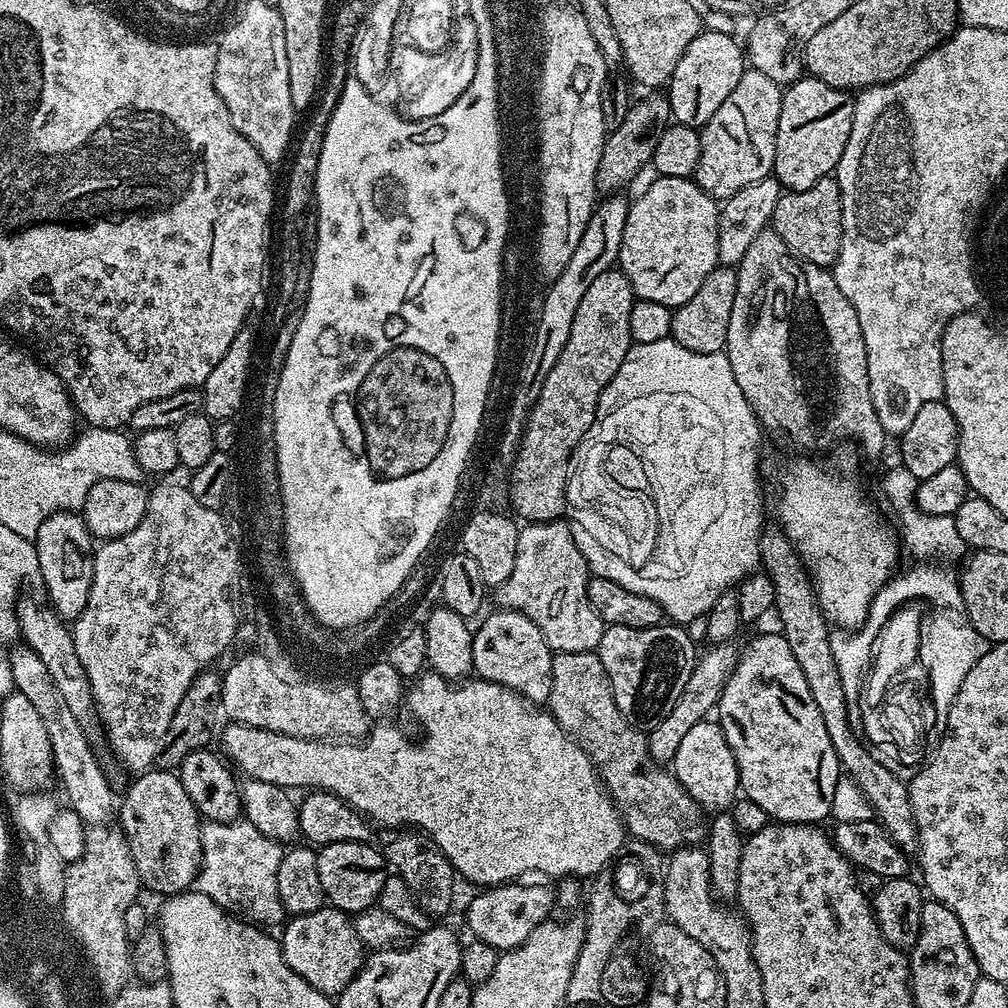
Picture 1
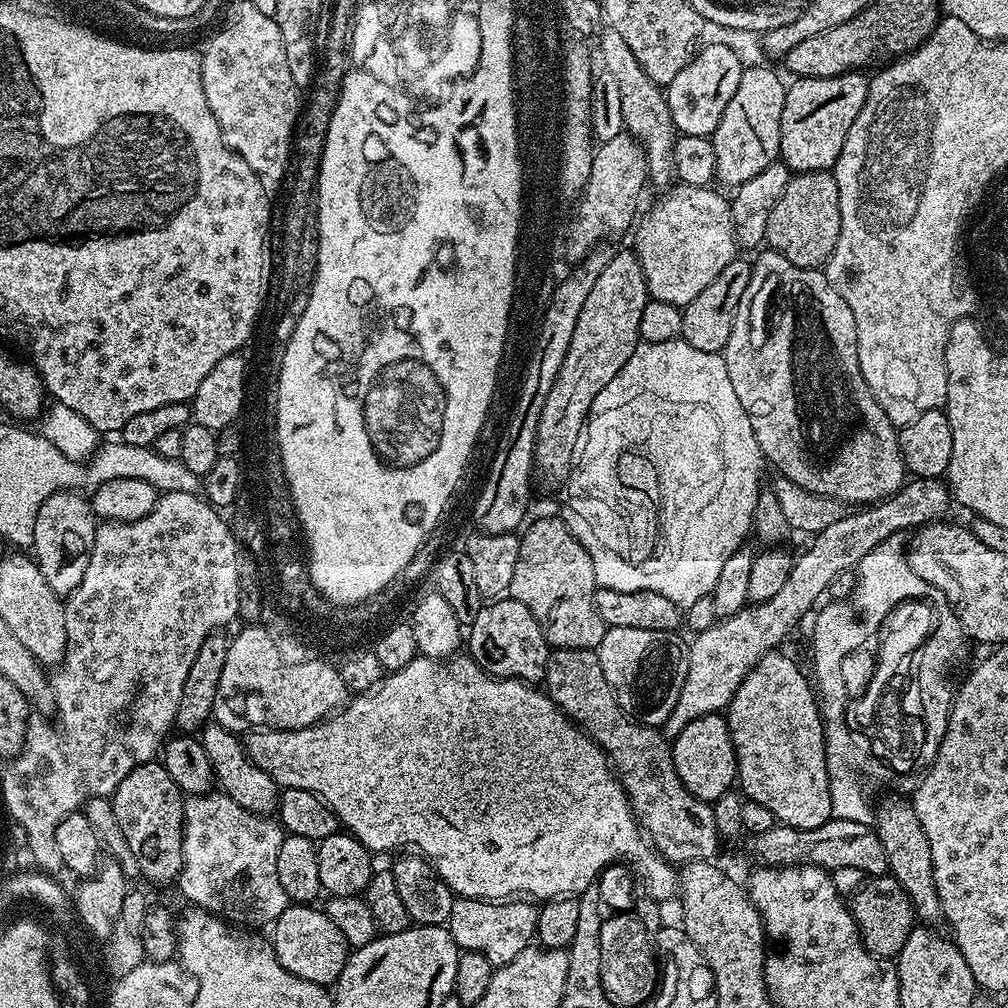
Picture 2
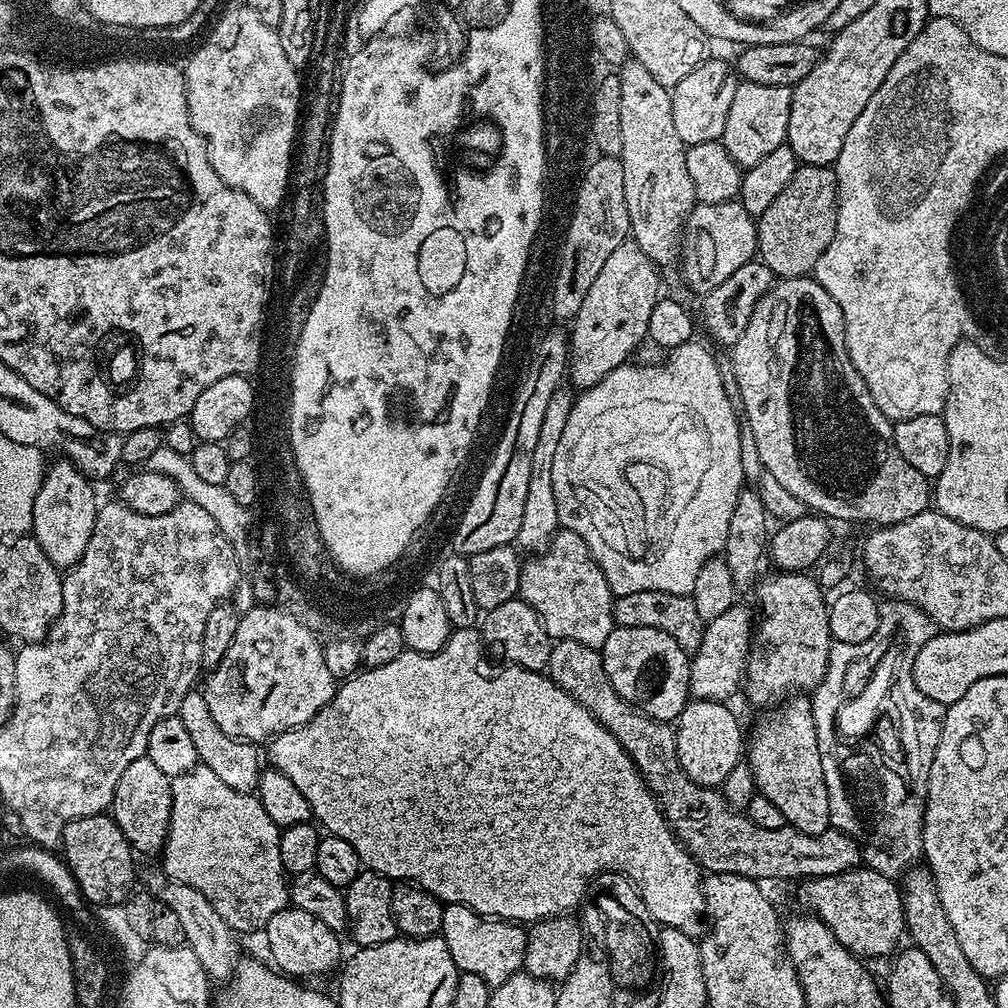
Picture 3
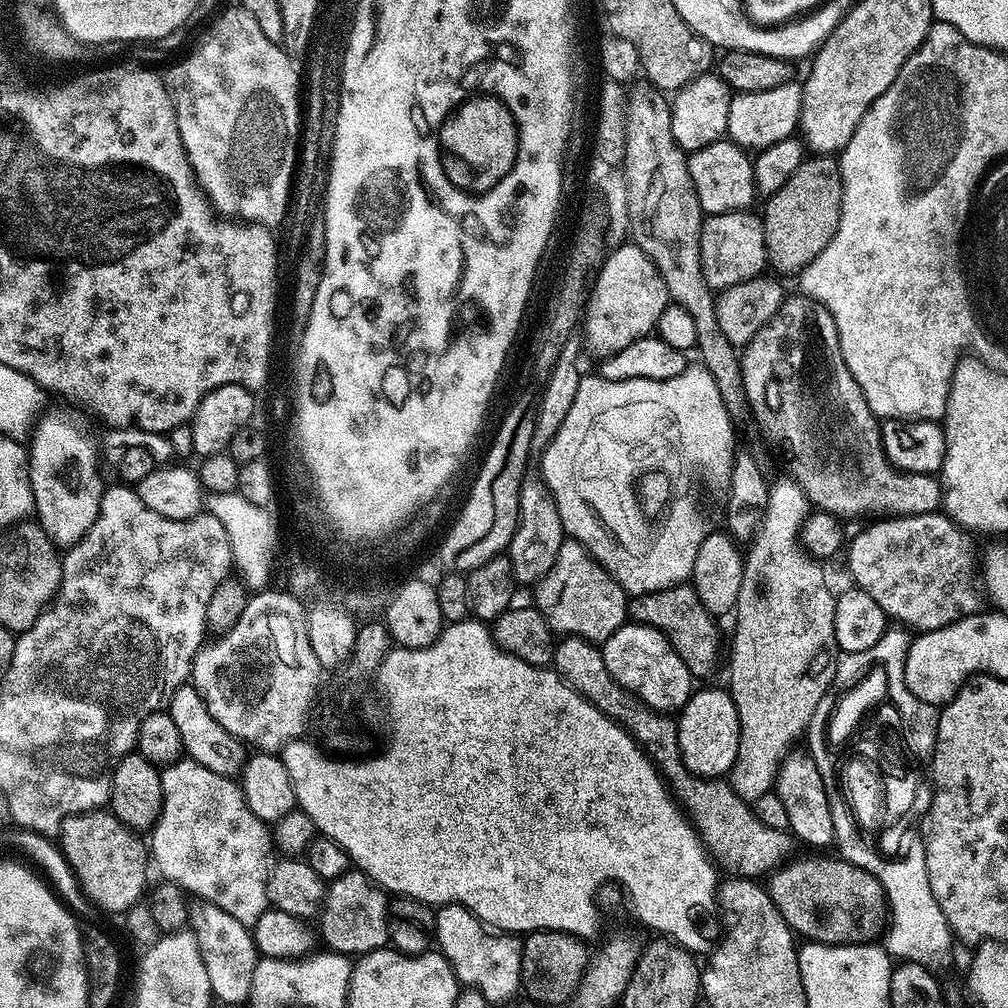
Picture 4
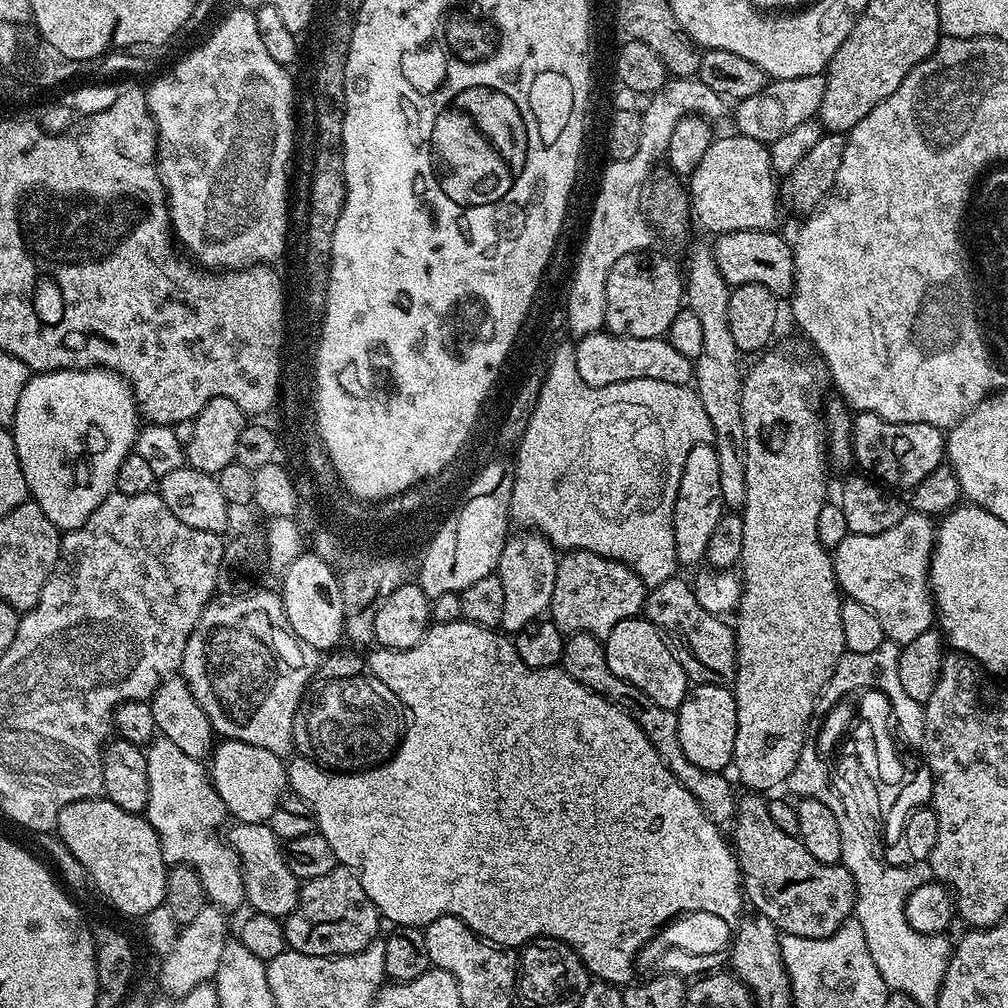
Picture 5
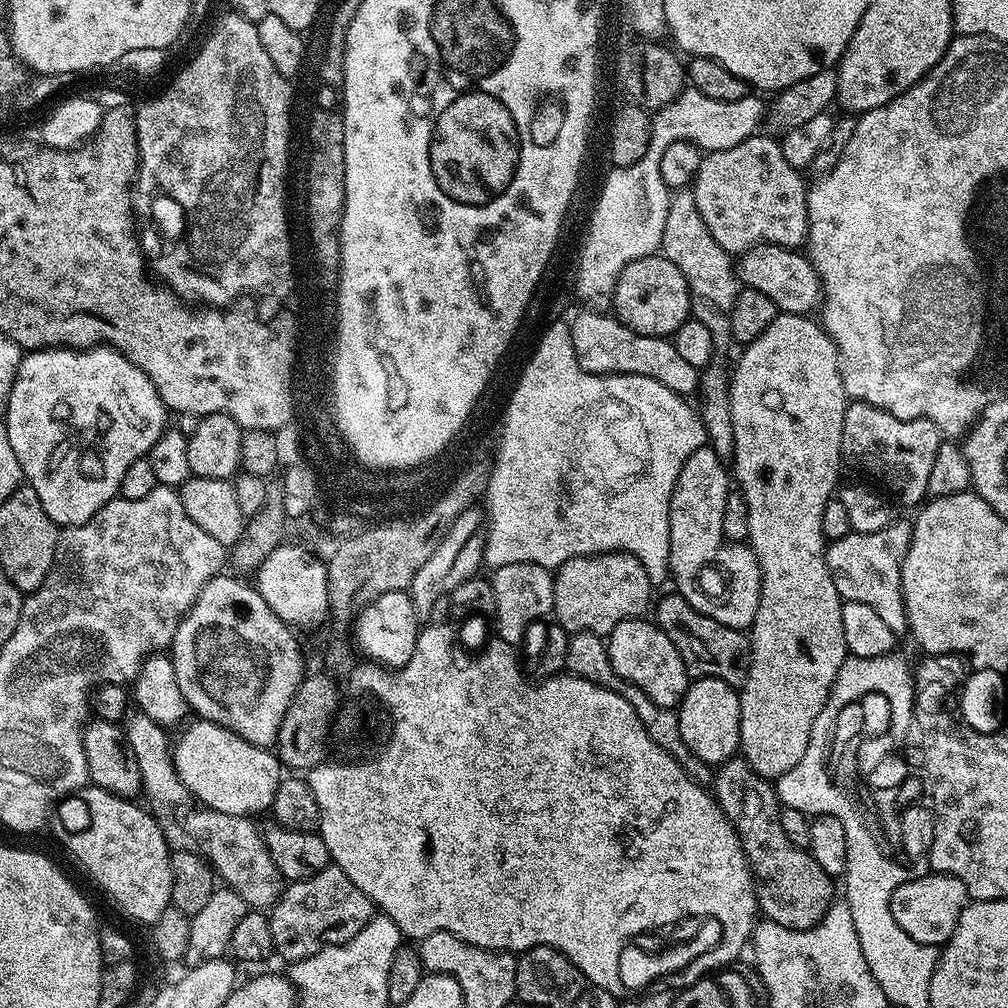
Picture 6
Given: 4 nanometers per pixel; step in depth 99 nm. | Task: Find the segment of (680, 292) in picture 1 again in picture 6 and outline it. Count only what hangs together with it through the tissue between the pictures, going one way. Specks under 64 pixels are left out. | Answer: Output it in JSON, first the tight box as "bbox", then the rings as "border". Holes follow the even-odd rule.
{"bbox":[738,244,822,314],"border":[[[759,244],[757,248],[743,253],[738,260],[738,280],[741,285],[766,294],[766,298],[770,298],[770,302],[774,302],[781,313],[808,314],[822,300],[820,276],[812,261],[803,251],[783,248],[777,244]]]}

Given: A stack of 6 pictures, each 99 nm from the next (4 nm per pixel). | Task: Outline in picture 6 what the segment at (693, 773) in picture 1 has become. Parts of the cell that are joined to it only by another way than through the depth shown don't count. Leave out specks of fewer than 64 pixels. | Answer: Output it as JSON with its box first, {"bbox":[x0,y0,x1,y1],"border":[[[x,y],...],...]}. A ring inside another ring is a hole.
{"bbox":[678,676,740,766],"border":[[[701,676],[689,683],[678,706],[682,742],[702,763],[719,766],[737,755],[740,746],[740,693],[718,678]]]}

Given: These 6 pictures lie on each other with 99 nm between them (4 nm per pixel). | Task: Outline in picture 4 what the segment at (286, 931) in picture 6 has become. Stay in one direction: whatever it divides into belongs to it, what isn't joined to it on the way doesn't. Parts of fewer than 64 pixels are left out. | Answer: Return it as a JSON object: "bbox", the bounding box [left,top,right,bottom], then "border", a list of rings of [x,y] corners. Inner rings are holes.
{"bbox":[318,870,390,958],"border":[[[349,870],[344,873],[344,875],[340,876],[337,880],[331,881],[327,885],[324,899],[318,909],[318,921],[320,920],[320,932],[318,928],[318,936],[324,939],[323,947],[330,952],[341,952],[343,956],[347,956],[349,958],[356,957],[359,958],[364,955],[366,952],[373,952],[374,950],[378,950],[379,948],[385,947],[389,943],[388,939],[388,926],[390,923],[390,900],[387,895],[381,889],[377,888],[375,884],[372,883],[371,880],[368,879],[367,876],[364,875],[363,872],[359,870]]]}

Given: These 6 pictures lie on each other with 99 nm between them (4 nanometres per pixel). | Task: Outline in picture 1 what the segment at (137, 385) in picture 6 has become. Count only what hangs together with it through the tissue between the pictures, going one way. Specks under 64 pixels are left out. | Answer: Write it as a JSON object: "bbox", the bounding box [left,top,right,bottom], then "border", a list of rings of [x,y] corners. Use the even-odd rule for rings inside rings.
{"bbox":[34,512,94,621],"border":[[[53,512],[50,518],[46,518],[46,522],[42,522],[34,543],[38,554],[38,566],[40,567],[39,579],[44,580],[44,588],[48,591],[47,603],[62,621],[77,620],[90,598],[92,561],[94,559],[94,540],[88,531],[88,527],[84,524],[83,515],[76,512]]]}

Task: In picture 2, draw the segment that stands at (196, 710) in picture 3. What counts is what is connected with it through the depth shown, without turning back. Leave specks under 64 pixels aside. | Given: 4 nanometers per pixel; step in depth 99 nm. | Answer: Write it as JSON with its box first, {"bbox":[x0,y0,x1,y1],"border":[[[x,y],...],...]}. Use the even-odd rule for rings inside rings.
{"bbox":[198,722,282,817],"border":[[[209,722],[204,725],[198,739],[200,745],[206,750],[206,758],[210,758],[214,780],[219,791],[234,802],[238,802],[242,810],[250,810],[259,816],[271,817],[279,809],[282,791],[280,785],[274,782],[274,778],[270,778],[270,774],[266,774],[266,770],[250,762],[241,737],[237,733],[228,731],[221,724]]]}

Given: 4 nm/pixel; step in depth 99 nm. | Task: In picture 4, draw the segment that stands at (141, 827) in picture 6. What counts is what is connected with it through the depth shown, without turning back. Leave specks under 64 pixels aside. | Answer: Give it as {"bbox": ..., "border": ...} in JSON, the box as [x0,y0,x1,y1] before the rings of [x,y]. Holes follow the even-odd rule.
{"bbox":[58,810,150,913],"border":[[[108,810],[67,816],[60,827],[58,847],[76,875],[83,895],[108,912],[127,913],[145,899],[150,852],[145,841],[143,844],[136,836],[139,835]]]}

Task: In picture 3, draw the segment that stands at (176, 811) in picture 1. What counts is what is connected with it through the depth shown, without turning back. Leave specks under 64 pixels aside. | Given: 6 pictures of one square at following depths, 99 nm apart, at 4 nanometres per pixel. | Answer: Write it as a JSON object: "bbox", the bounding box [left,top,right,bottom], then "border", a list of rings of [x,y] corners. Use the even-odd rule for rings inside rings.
{"bbox":[110,755,171,853],"border":[[[147,755],[138,758],[138,762],[130,762],[130,766],[126,766],[125,772],[122,773],[122,778],[118,778],[118,786],[114,790],[114,798],[112,799],[112,807],[110,809],[112,819],[116,821],[116,824],[122,830],[122,834],[128,840],[130,847],[137,853],[159,853],[168,837],[171,809],[171,779],[166,774],[162,774],[162,770],[158,770],[158,766],[154,766],[154,762],[150,762]]]}

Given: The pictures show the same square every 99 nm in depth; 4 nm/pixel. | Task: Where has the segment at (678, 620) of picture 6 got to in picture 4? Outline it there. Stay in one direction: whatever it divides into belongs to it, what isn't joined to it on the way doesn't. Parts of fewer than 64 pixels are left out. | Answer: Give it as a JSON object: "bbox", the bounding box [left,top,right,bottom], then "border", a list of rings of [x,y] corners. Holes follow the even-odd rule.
{"bbox":[630,583,721,678],"border":[[[691,583],[672,584],[669,588],[631,597],[630,616],[635,623],[657,628],[668,639],[670,646],[674,646],[678,658],[686,662],[694,678],[712,676],[719,664],[721,667],[720,628],[716,625],[717,617],[708,612]]]}

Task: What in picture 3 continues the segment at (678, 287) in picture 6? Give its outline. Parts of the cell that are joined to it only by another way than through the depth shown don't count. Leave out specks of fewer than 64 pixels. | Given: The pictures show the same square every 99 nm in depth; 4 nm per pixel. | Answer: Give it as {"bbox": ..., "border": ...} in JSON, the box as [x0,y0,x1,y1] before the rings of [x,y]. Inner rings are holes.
{"bbox":[567,238,662,389],"border":[[[631,238],[624,240],[622,246],[613,250],[610,258],[606,258],[606,263],[598,274],[598,279],[600,279],[600,338],[598,336],[592,338],[592,348],[596,346],[598,350],[586,352],[586,358],[582,358],[580,362],[569,359],[567,375],[571,380],[573,378],[573,382],[570,382],[573,389],[592,388],[598,382],[602,382],[606,374],[629,363],[637,349],[648,340],[650,314],[662,298],[659,274],[661,275],[657,265],[653,264],[649,256],[642,254],[640,247]]]}

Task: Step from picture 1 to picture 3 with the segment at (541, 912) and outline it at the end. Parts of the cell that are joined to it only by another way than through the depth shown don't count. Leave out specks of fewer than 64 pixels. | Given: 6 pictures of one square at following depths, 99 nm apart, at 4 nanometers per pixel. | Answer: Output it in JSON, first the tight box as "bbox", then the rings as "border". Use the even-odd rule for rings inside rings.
{"bbox":[439,904,528,989],"border":[[[449,904],[442,914],[439,935],[444,937],[446,950],[450,950],[457,969],[478,974],[491,989],[505,984],[515,972],[523,969],[528,933],[519,923],[480,916],[461,904]]]}

